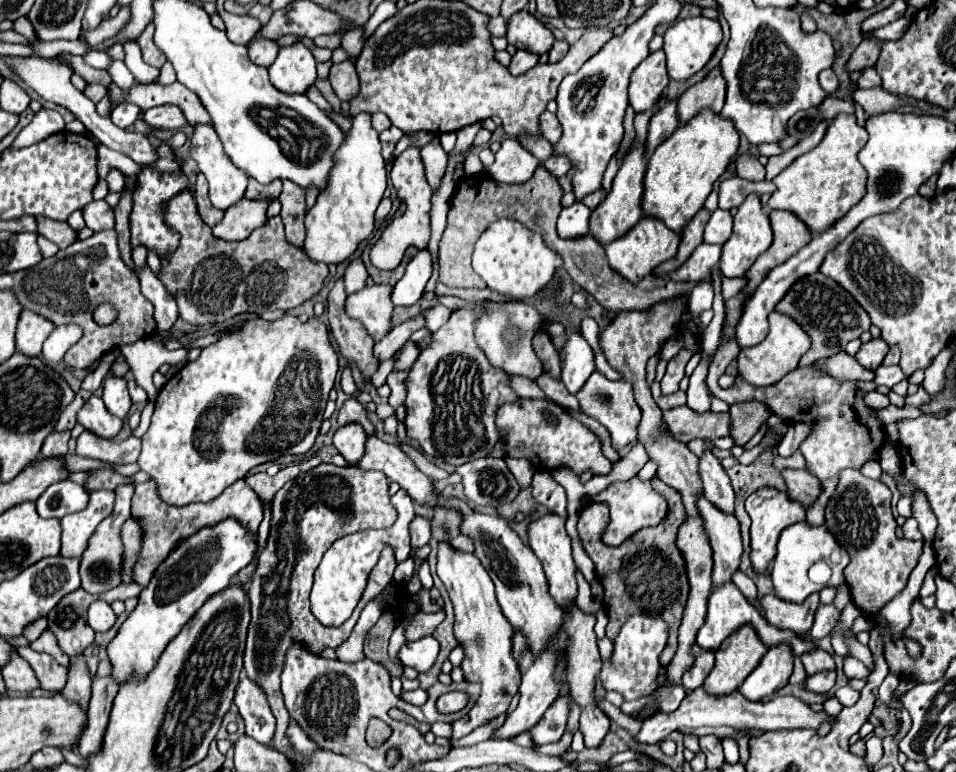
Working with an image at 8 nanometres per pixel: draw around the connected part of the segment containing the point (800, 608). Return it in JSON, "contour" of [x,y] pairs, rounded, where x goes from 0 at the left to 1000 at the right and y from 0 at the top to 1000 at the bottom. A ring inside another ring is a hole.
{"contour":[[[802,769],[796,775],[796,782],[800,788],[804,808],[817,816],[844,819],[850,811],[850,798],[857,782],[857,769],[848,769],[840,782],[829,782],[829,780],[817,777],[811,769]]]}

